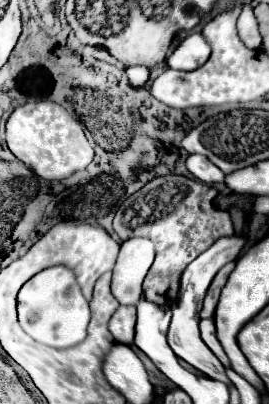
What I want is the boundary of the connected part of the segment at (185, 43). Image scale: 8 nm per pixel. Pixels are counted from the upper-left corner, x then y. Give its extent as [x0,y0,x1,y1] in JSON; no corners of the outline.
[167,33,211,71]

